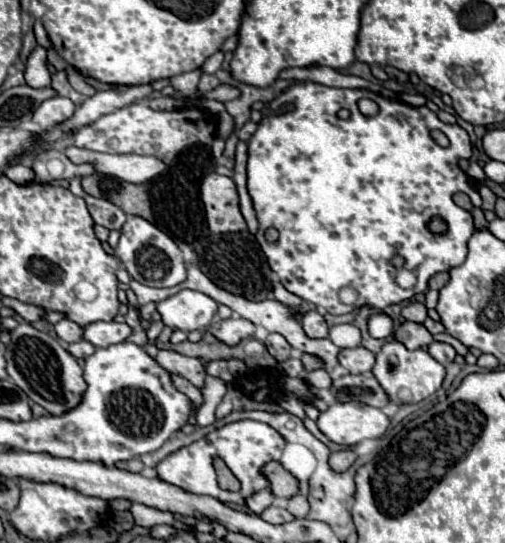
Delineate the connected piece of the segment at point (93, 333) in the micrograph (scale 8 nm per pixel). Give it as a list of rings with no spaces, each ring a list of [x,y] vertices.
[[[91,322],[83,328],[83,338],[87,342],[91,342],[95,348],[107,348],[111,344],[119,344],[123,340],[127,340],[127,336],[131,334],[131,328],[123,322]]]

